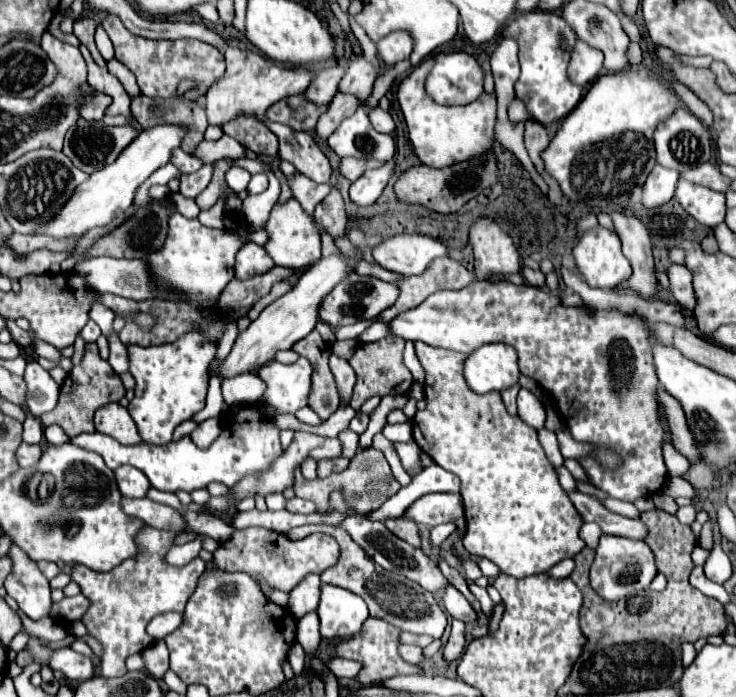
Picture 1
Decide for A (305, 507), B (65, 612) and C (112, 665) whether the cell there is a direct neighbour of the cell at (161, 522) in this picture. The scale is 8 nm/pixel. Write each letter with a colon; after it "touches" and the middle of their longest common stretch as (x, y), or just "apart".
A: apart
B: apart
C: touches (165, 529)

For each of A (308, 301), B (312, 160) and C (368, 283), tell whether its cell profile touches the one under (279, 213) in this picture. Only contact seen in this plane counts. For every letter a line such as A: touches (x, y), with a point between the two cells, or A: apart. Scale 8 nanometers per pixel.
A: touches (312, 263)
B: apart
C: apart

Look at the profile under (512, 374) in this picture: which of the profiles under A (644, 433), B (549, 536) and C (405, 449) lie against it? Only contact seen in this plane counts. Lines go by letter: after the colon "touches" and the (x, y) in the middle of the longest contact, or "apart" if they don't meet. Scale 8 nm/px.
A: touches (503, 343)
B: touches (468, 383)
C: apart

